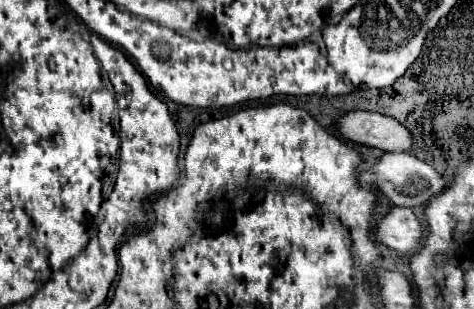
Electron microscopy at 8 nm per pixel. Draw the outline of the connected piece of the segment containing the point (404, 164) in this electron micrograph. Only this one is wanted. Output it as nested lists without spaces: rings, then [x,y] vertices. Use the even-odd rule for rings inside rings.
[[[385,153],[375,167],[361,173],[361,181],[377,185],[389,197],[389,201],[399,207],[425,205],[447,187],[445,179],[431,165],[419,161],[415,155],[409,153]]]

